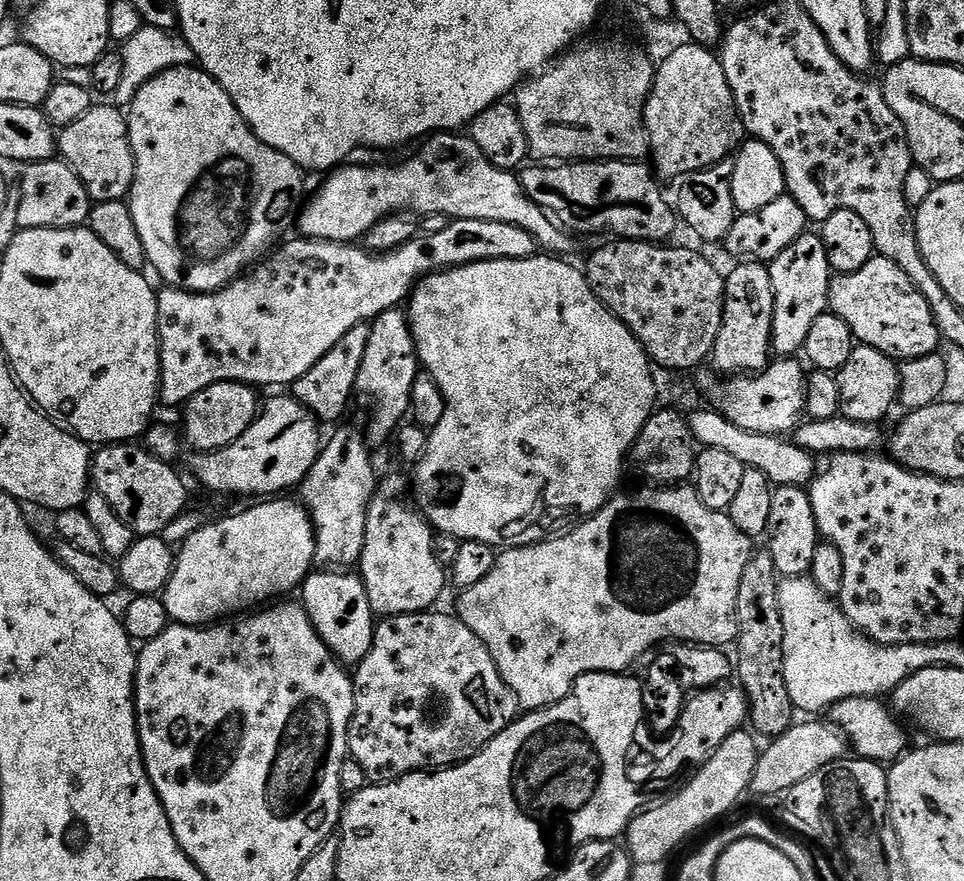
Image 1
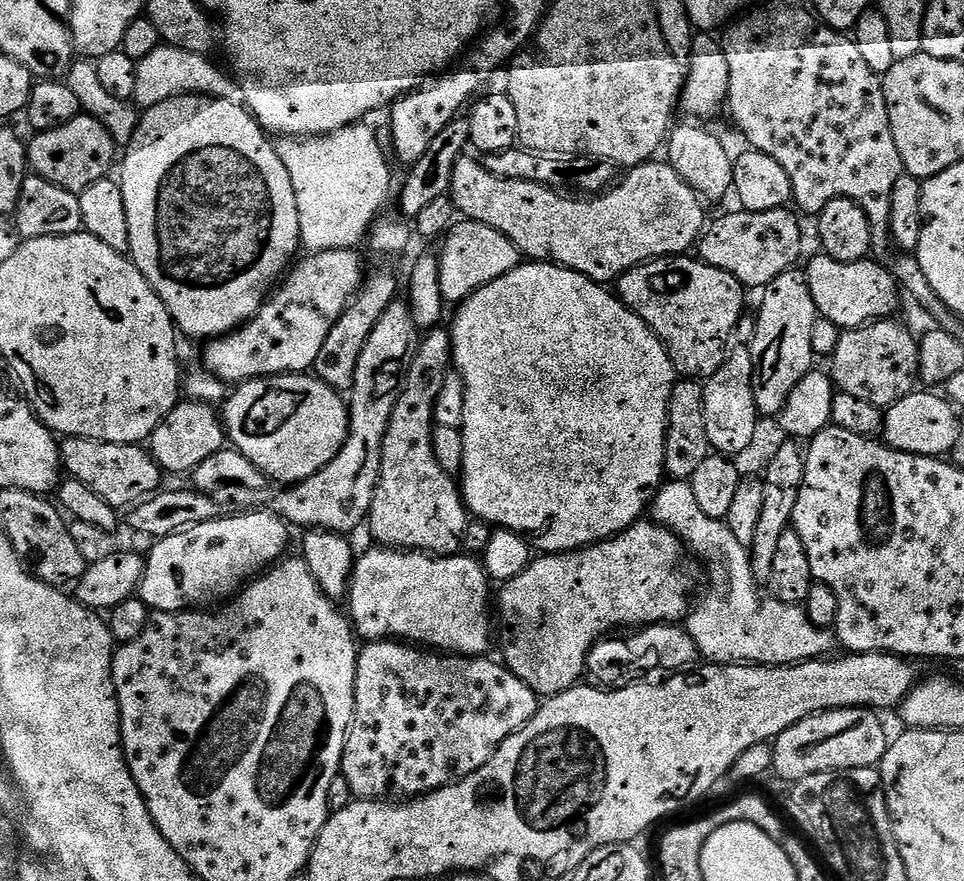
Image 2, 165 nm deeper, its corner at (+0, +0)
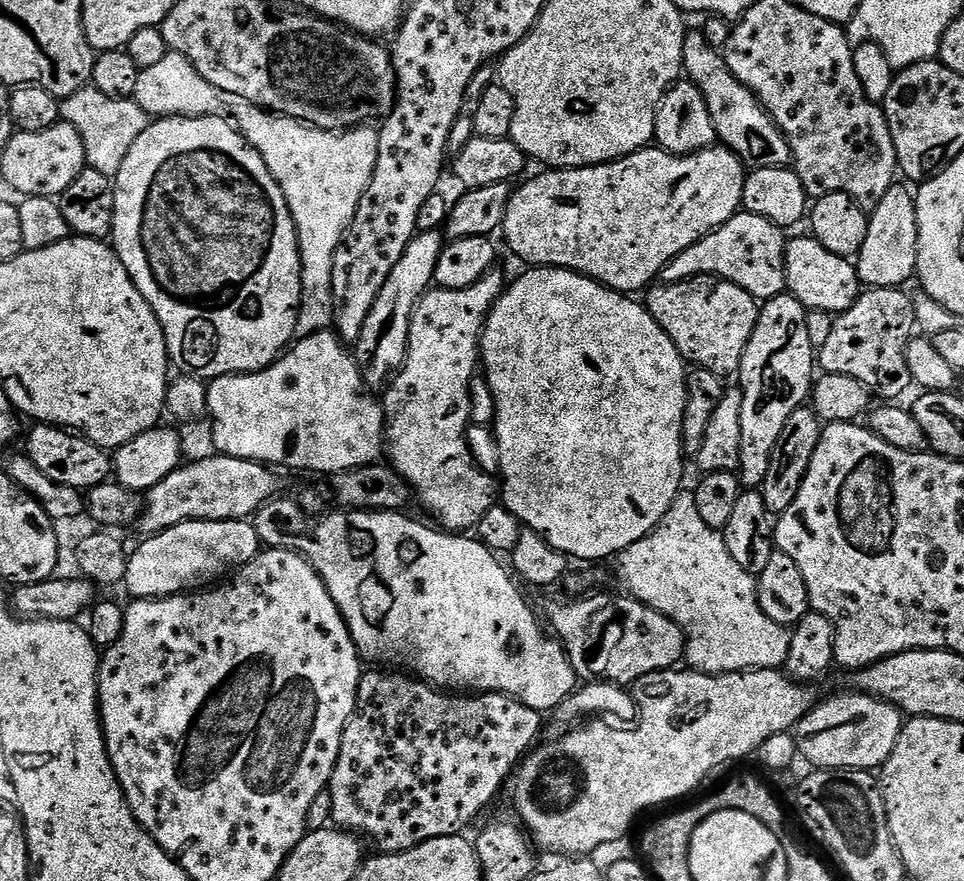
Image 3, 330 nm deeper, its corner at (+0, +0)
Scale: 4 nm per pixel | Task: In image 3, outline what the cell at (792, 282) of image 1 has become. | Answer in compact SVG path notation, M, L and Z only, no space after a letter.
M785 294L772 300L763 301L760 317L754 326L754 334L750 334L750 342L746 346L746 354L742 354L738 387L743 392L742 398L742 450L738 475L745 489L756 490L763 485L766 470L770 470L770 458L774 454L774 446L778 446L778 438L782 435L782 426L794 410L805 407L809 403L810 393L814 387L812 364L814 368L814 349L810 342L810 333L806 331L806 318L809 309L796 301L795 296Z

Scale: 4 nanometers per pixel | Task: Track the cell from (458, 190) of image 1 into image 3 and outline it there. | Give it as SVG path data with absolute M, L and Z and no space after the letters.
M659 146L641 148L640 151L623 156L620 160L612 160L608 164L595 164L589 168L558 168L544 170L541 176L533 180L525 179L521 188L513 191L512 198L508 203L506 218L502 236L508 239L508 248L520 260L525 260L528 266L543 266L546 268L569 268L572 272L581 272L592 280L605 284L616 292L636 294L636 291L647 289L659 277L660 271L669 264L675 256L682 254L694 242L698 242L706 234L710 234L718 226L722 226L728 219L741 211L744 203L744 178L746 165L740 157L736 156L728 148L713 146L701 152L690 152L687 156L676 156L672 152L666 152Z

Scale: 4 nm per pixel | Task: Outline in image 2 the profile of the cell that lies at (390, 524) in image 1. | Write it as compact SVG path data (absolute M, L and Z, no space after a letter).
M437 326L425 331L413 351L404 377L404 389L400 391L382 442L380 477L366 521L366 528L372 531L377 545L427 552L435 557L455 556L461 551L460 539L470 523L470 513L464 506L461 485L452 481L455 480L453 473L438 466L432 453L438 386L442 386L444 373L449 371L451 364L449 329Z

